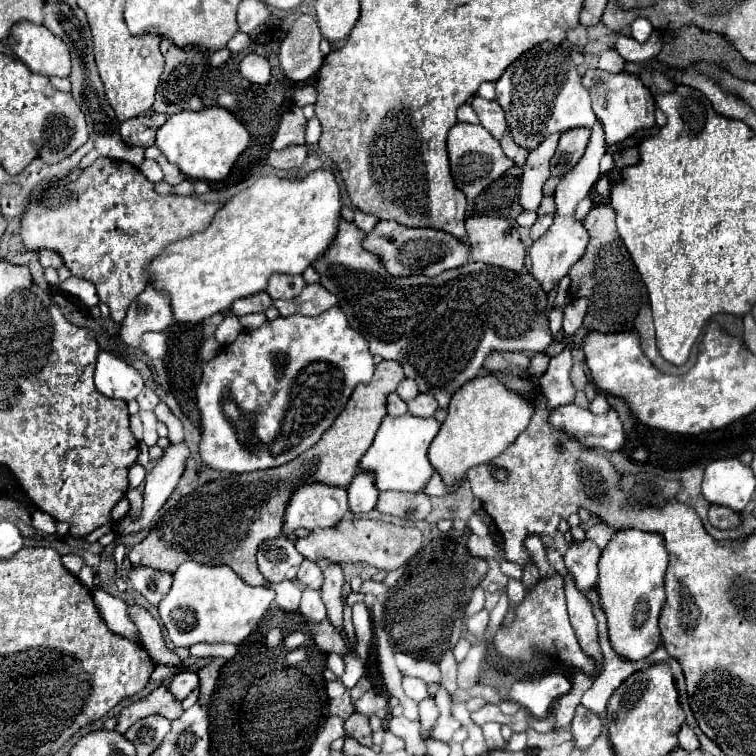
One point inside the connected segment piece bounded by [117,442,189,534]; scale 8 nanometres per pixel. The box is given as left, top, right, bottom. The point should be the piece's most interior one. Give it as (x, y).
(161, 481)

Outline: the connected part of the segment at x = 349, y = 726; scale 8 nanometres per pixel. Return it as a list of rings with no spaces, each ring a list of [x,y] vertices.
[[[353,712],[351,718],[347,718],[347,722],[345,722],[345,732],[349,736],[353,736],[359,744],[373,746],[373,742],[371,742],[371,728],[369,728],[367,716],[363,716],[359,712]]]

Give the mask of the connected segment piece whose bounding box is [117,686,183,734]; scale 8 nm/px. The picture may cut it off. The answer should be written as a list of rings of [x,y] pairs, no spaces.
[[[159,686],[149,696],[145,696],[143,700],[137,700],[137,702],[133,702],[121,710],[117,732],[123,734],[133,722],[137,722],[139,718],[151,716],[151,714],[161,714],[169,720],[175,720],[181,716],[181,712],[183,712],[181,702],[173,700],[173,696],[169,696],[169,690],[165,686]]]

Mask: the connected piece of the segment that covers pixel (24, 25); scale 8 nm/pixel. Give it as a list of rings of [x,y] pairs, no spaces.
[[[27,20],[13,24],[7,44],[13,48],[17,58],[31,68],[31,72],[61,78],[71,72],[67,44],[57,40],[57,36],[53,36],[53,32],[43,24],[29,24]]]

